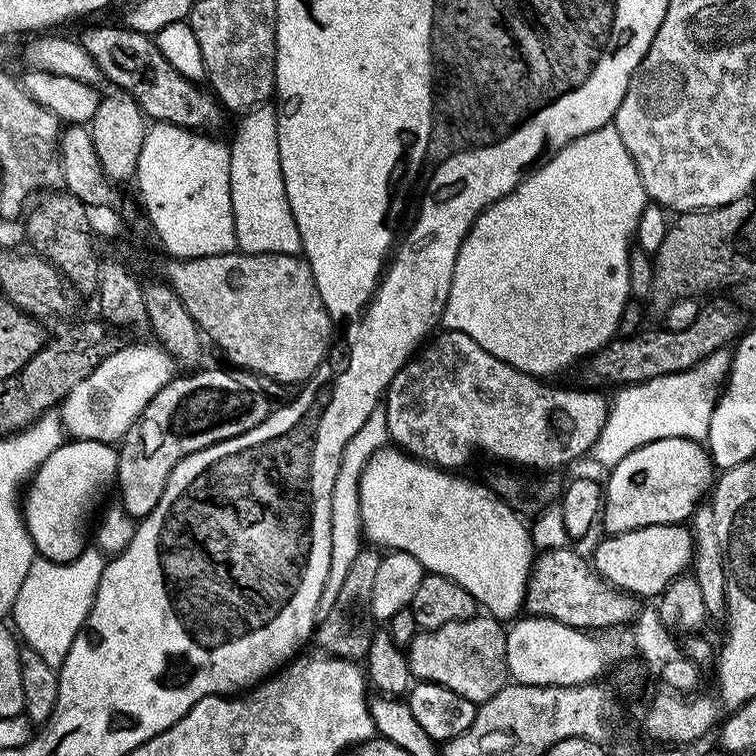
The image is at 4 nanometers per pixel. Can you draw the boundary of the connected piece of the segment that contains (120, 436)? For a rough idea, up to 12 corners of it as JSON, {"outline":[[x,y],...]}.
{"outline":[[152,344],[120,347],[70,390],[72,440],[112,444],[174,378]]}

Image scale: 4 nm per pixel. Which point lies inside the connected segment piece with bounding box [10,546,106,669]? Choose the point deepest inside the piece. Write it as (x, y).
(56, 598)

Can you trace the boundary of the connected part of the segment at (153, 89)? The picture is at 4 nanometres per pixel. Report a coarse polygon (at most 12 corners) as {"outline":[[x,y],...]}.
{"outline":[[147,32],[78,36],[101,77],[145,117],[212,134],[221,105]]}

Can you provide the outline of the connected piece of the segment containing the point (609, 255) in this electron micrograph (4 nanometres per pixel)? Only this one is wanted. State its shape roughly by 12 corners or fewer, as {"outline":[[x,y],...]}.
{"outline":[[614,126],[473,222],[443,327],[552,378],[617,335],[649,199]]}

